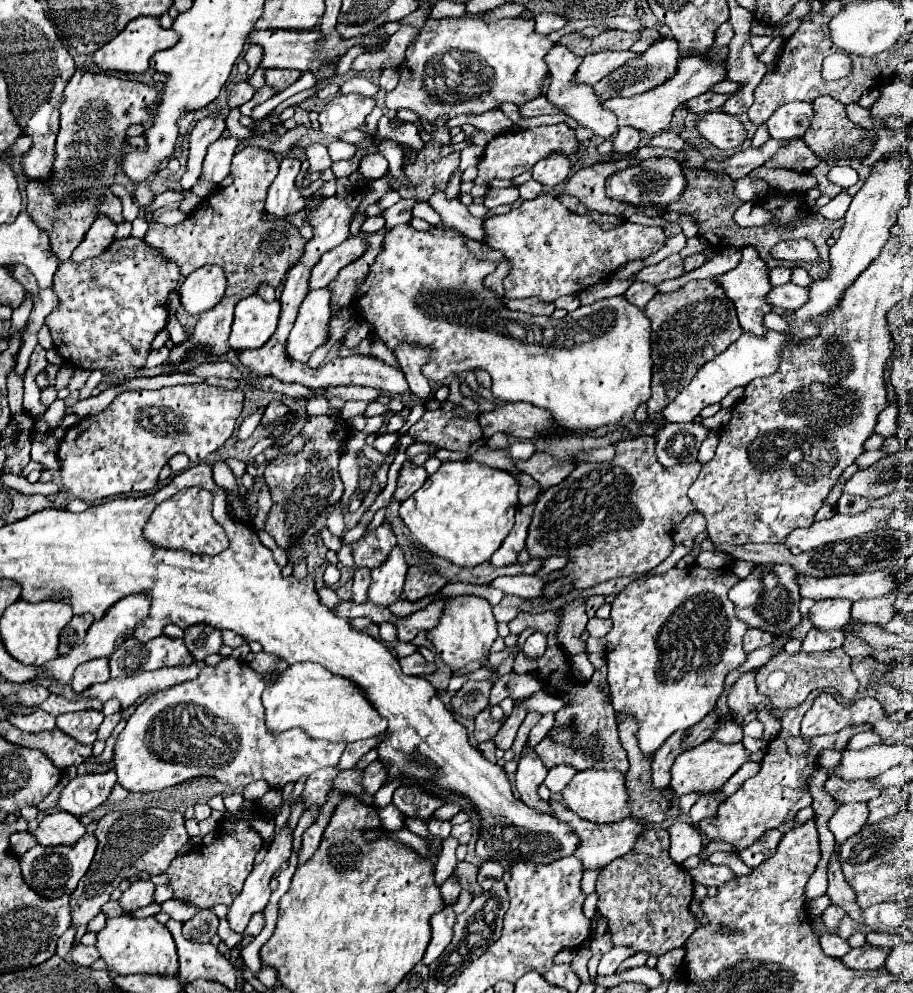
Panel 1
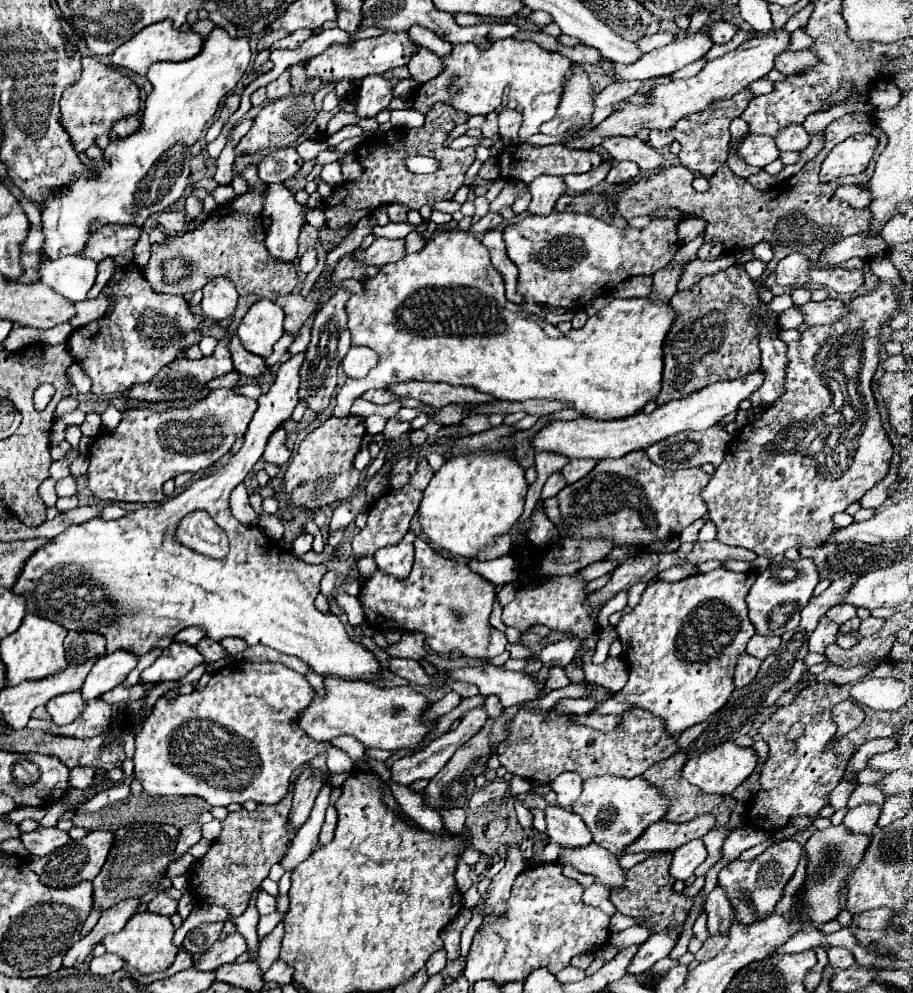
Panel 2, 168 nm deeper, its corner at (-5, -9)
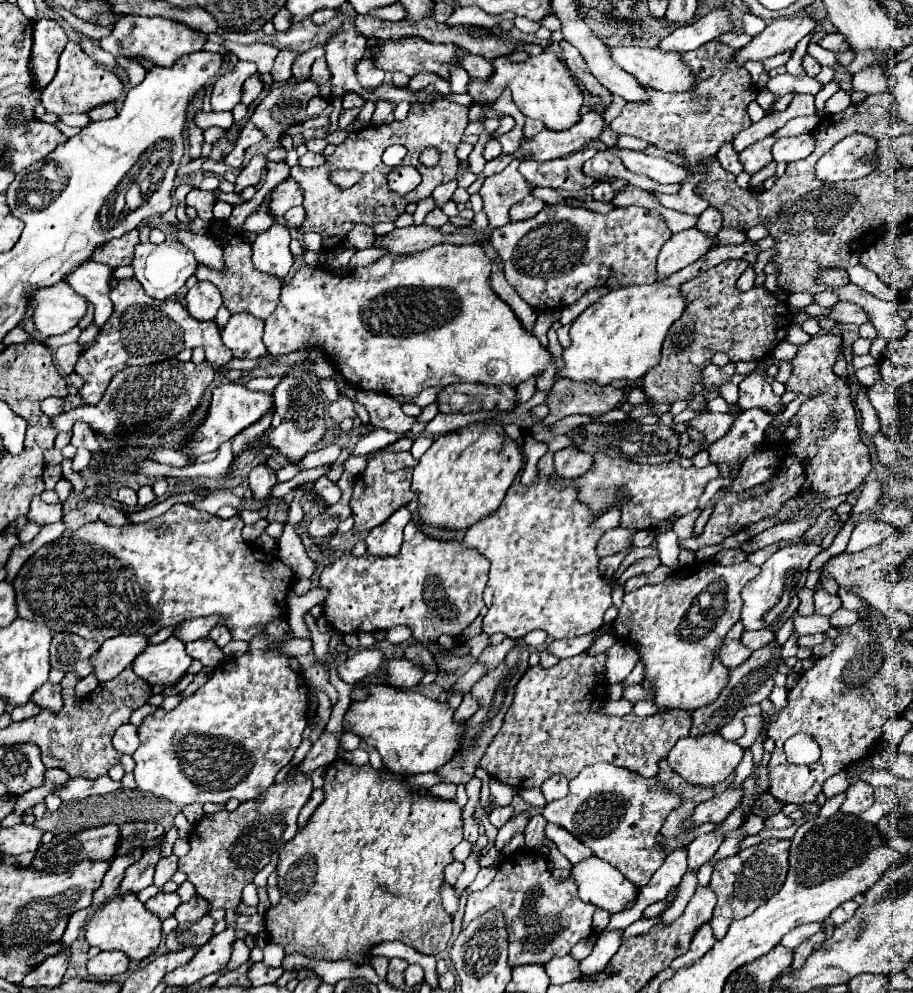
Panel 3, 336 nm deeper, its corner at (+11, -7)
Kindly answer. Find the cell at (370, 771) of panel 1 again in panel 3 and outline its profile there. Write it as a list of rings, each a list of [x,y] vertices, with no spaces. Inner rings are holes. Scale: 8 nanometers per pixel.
[[[466,694],[466,696],[462,698],[462,704],[460,704],[460,706],[456,708],[456,712],[454,712],[454,720],[466,722],[476,710],[478,710],[478,702],[476,702],[470,694]]]

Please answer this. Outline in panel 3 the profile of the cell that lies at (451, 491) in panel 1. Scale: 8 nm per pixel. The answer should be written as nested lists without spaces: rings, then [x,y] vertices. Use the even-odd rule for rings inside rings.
[[[502,422],[470,424],[440,436],[414,468],[412,490],[418,494],[420,522],[432,528],[466,530],[490,518],[522,468],[520,444],[504,436]]]

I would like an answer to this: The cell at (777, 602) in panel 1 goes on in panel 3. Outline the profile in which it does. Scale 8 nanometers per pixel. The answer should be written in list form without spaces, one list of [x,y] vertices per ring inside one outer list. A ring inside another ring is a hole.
[[[814,542],[808,544],[796,544],[790,548],[782,548],[776,554],[772,554],[762,566],[760,574],[748,582],[742,590],[742,612],[740,620],[746,630],[778,630],[788,616],[798,608],[798,590],[804,586],[808,576],[808,564],[810,560],[820,552],[822,548]]]

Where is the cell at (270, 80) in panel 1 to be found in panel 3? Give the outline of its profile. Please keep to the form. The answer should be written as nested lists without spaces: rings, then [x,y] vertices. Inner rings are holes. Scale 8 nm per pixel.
[[[316,46],[316,48],[310,48],[306,52],[302,52],[296,62],[292,64],[292,80],[294,82],[302,82],[302,80],[308,80],[310,78],[310,66],[314,60],[318,60],[320,56],[324,56],[324,48],[322,46]]]

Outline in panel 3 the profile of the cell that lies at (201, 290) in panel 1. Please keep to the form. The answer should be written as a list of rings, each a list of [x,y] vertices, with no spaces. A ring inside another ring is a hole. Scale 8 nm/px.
[[[198,282],[196,286],[192,286],[186,294],[186,300],[188,300],[188,312],[198,320],[214,320],[222,304],[220,290],[210,282]]]

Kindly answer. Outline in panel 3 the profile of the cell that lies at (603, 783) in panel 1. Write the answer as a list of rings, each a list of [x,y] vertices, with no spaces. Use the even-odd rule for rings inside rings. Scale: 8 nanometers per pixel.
[[[600,762],[582,768],[582,772],[570,780],[568,796],[564,796],[564,800],[550,802],[542,814],[548,822],[564,826],[598,858],[618,868],[634,886],[642,888],[666,858],[666,854],[658,850],[656,834],[668,812],[678,804],[678,796],[654,778],[644,778],[626,768]]]

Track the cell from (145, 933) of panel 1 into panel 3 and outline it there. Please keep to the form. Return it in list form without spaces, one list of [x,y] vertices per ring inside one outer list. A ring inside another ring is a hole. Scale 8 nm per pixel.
[[[124,894],[122,898],[112,898],[86,924],[86,942],[98,946],[100,950],[120,950],[128,954],[132,962],[142,962],[152,956],[162,940],[162,922],[156,914],[148,912],[136,894]]]

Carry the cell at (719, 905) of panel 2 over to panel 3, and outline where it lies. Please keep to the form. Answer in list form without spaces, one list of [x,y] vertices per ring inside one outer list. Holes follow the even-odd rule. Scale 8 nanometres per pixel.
[[[704,922],[704,926],[700,926],[700,930],[696,930],[696,934],[694,934],[692,944],[690,944],[690,950],[684,956],[672,960],[672,968],[678,970],[678,968],[688,966],[694,960],[702,958],[714,946],[714,942],[716,942],[716,938],[712,934],[712,926],[710,926],[710,922]]]

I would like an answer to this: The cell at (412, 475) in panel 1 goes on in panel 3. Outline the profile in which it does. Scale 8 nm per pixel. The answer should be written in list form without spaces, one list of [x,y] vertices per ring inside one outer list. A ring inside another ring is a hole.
[[[376,452],[368,460],[368,468],[358,476],[354,482],[354,494],[350,500],[352,508],[352,518],[354,518],[354,528],[352,534],[358,538],[364,538],[372,528],[380,526],[384,520],[390,518],[398,508],[406,506],[410,500],[416,498],[412,492],[410,498],[410,482],[412,482],[412,470],[416,466],[416,460],[412,458],[410,452]]]

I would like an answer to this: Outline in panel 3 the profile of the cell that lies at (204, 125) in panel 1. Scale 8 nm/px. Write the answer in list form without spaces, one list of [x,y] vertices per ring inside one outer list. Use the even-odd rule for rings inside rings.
[[[238,62],[232,70],[220,76],[210,96],[212,108],[214,110],[232,110],[240,102],[244,80],[250,78],[252,74],[256,74],[254,62]]]

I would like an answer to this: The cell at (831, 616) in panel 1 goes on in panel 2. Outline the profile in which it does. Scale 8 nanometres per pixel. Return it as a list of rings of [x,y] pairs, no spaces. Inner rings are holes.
[[[838,604],[838,606],[832,606],[826,616],[836,624],[844,624],[846,620],[856,616],[856,608],[852,604]]]

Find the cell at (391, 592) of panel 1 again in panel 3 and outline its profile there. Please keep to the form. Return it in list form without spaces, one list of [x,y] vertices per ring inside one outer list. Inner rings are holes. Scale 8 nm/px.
[[[408,508],[396,510],[382,526],[366,536],[366,552],[372,556],[396,556],[402,544],[402,530],[410,522]]]

